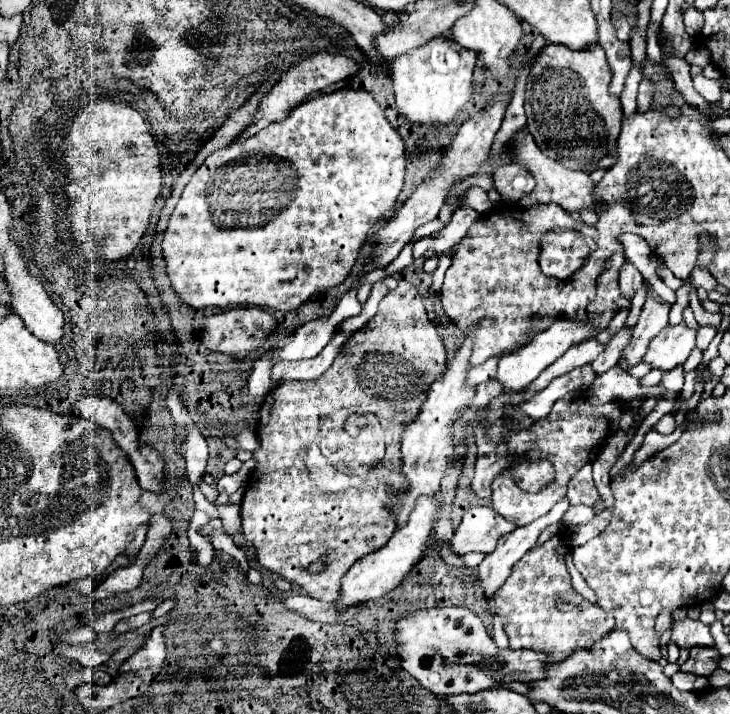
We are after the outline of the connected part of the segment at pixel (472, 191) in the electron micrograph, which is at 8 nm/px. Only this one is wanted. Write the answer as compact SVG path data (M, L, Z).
M469 188L469 190L463 194L463 198L465 198L465 204L467 204L469 208L473 208L475 212L479 212L479 214L485 214L485 212L489 212L489 210L493 208L493 204L489 202L487 192L485 192L483 188Z

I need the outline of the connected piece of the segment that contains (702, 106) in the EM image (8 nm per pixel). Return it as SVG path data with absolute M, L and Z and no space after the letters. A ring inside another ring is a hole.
M661 52L661 58L663 58L663 66L671 72L671 78L673 78L673 82L675 82L675 88L685 96L685 100L691 102L695 108L707 112L707 114L713 118L711 106L709 106L705 100L701 100L701 96L697 96L697 92L695 92L695 88L693 88L691 74L689 74L689 68L691 68L689 62L687 62L685 58L671 56L671 54L667 54L667 52Z

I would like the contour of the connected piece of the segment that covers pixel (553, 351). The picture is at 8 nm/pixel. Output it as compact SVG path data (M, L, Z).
M589 320L585 324L553 324L549 330L545 330L539 336L535 336L525 348L521 348L521 352L501 356L499 370L497 370L497 380L501 380L503 386L505 386L503 394L507 394L507 392L523 392L527 388L527 384L531 384L549 364L553 364L571 346L579 344L581 340L585 340L591 332L593 332L593 324Z

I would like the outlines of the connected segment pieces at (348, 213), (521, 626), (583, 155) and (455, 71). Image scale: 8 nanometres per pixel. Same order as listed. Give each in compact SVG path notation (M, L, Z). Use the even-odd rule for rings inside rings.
M341 88L331 94L319 94L305 104L297 106L293 110L293 116L289 120L283 120L281 124L273 124L273 128L265 128L261 136L253 136L253 140L245 140L241 144L229 144L225 148L219 148L207 160L199 166L199 170L193 174L191 182L185 186L173 214L169 220L169 226L165 230L161 250L165 260L165 270L171 280L171 288L179 296L179 300L191 308L211 308L211 306L233 306L233 304L255 304L265 306L269 310L289 312L301 306L303 302L311 300L317 294L323 294L329 288L339 286L345 282L345 278L351 274L351 268L357 260L359 248L365 244L367 234L371 226L383 224L383 214L391 214L391 210L397 204L397 196L403 188L403 176L405 176L405 144L399 136L399 132L391 126L391 122L385 118L383 108L377 104L377 100L365 92L365 90L351 90ZM241 154L260 154L267 160L245 160Z
M555 536L545 542L541 548L535 548L525 554L521 562L517 562L503 584L501 592L495 598L495 612L507 618L505 634L509 638L509 648L513 650L535 650L543 652L549 662L561 662L575 648L589 650L599 638L607 635L615 628L615 619L611 613L591 604L572 588L571 578L565 566L565 554L569 552L567 540L563 536ZM565 600L580 607L576 619L572 614L557 608L557 602Z
M547 44L539 56L535 58L531 72L527 76L527 92L525 92L525 112L527 112L527 130L535 138L535 144L565 168L593 172L597 168L611 168L617 160L617 138L621 132L623 108L619 96L609 94L609 82L613 72L605 58L605 50L599 44L593 44L585 50L571 50L563 44Z
M433 38L427 44L413 48L393 60L379 62L393 74L395 98L399 112L409 120L423 120L423 122L449 122L459 112L465 110L473 96L473 68L477 62L477 52L471 52L459 46L451 38Z

